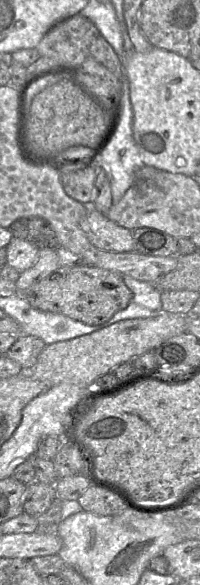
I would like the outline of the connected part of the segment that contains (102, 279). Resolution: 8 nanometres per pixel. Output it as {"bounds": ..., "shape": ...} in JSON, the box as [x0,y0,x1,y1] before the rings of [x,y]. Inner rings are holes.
{"bounds":[23,264,133,326],"shape":[[[86,264],[60,266],[27,289],[23,297],[35,309],[62,314],[89,326],[109,321],[133,300],[133,294],[124,283],[121,274]]]}

